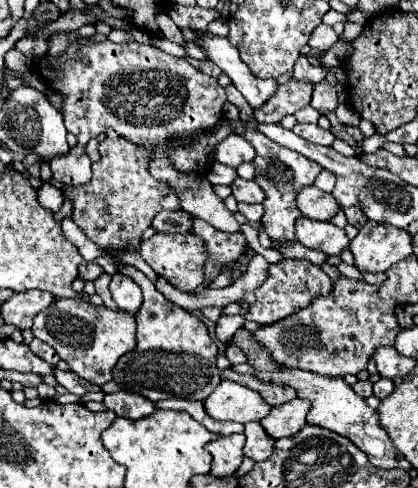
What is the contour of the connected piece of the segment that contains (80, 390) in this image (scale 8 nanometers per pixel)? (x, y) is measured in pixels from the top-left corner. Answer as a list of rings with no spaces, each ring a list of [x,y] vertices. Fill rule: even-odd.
[[[58,367],[54,369],[54,377],[56,377],[56,381],[58,381],[60,385],[64,385],[70,393],[76,393],[76,395],[86,395],[86,393],[90,393],[90,391],[98,391],[98,389],[100,389],[98,385],[92,385],[92,383],[80,379],[76,373],[72,373],[72,371],[62,371],[62,369],[58,369]]]

